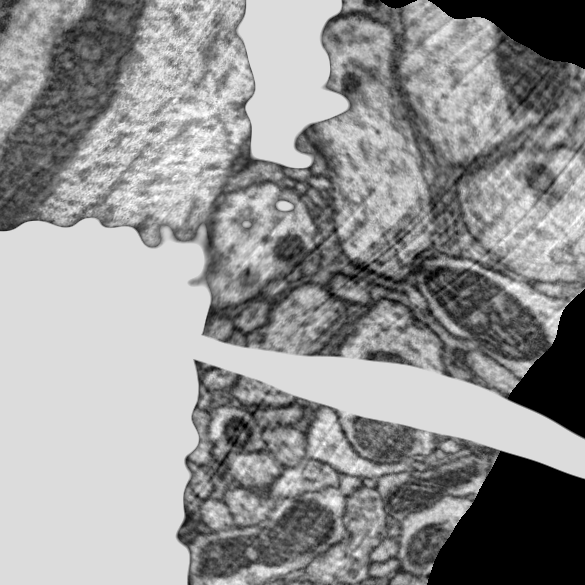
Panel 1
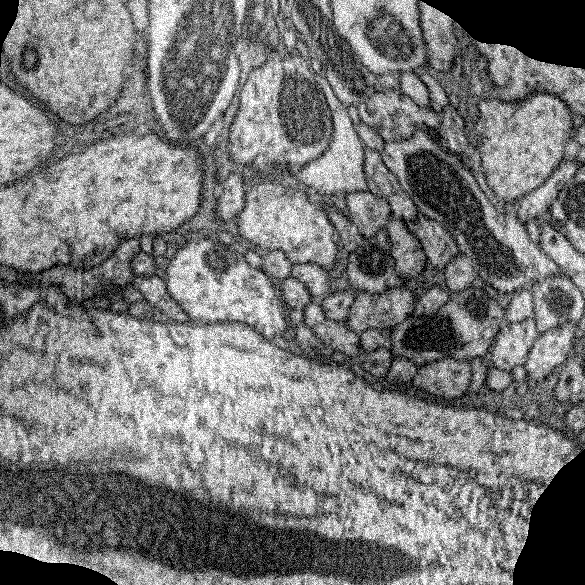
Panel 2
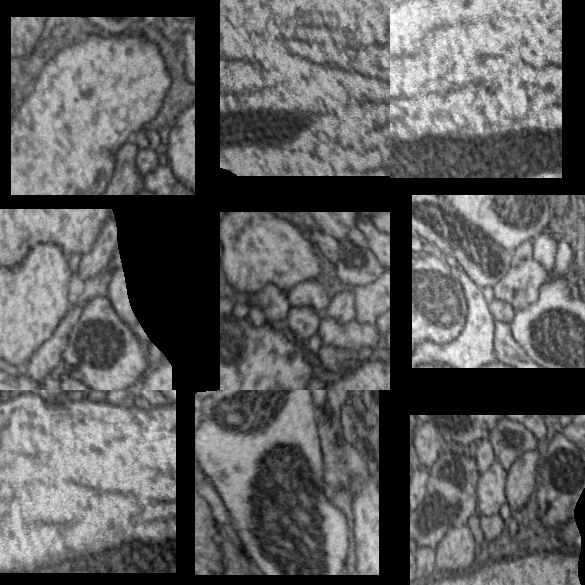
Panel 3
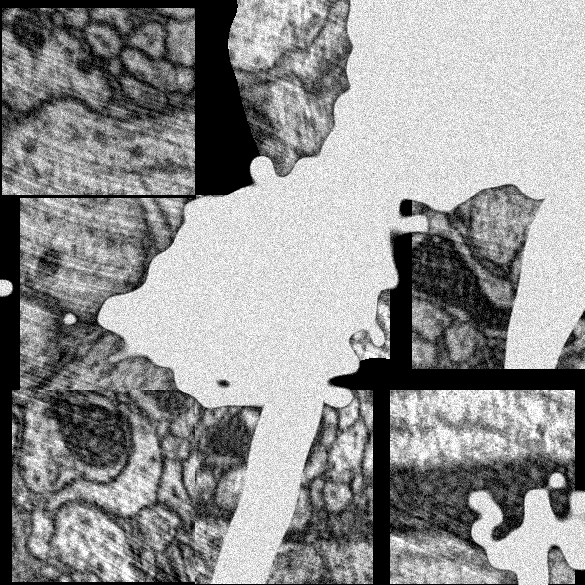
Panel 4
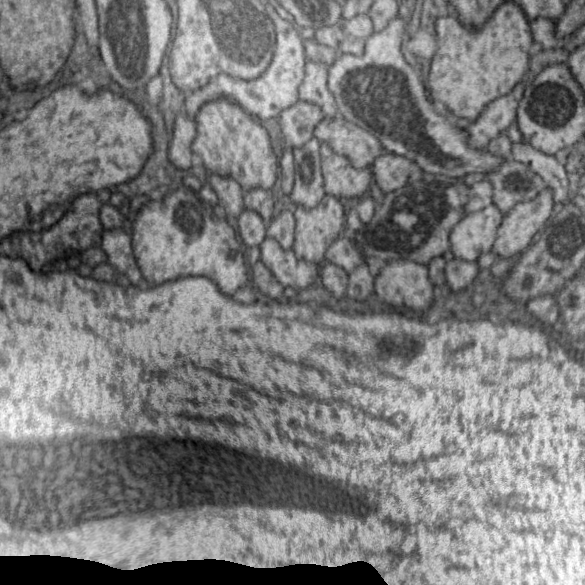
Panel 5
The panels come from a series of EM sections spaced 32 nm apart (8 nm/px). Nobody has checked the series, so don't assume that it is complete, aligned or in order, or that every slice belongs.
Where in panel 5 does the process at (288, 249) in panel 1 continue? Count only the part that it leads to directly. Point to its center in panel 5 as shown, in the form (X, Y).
(180, 238)

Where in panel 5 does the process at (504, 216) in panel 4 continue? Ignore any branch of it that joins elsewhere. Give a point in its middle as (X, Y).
(476, 68)

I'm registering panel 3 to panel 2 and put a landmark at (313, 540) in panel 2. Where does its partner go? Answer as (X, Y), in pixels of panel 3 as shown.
(536, 137)

